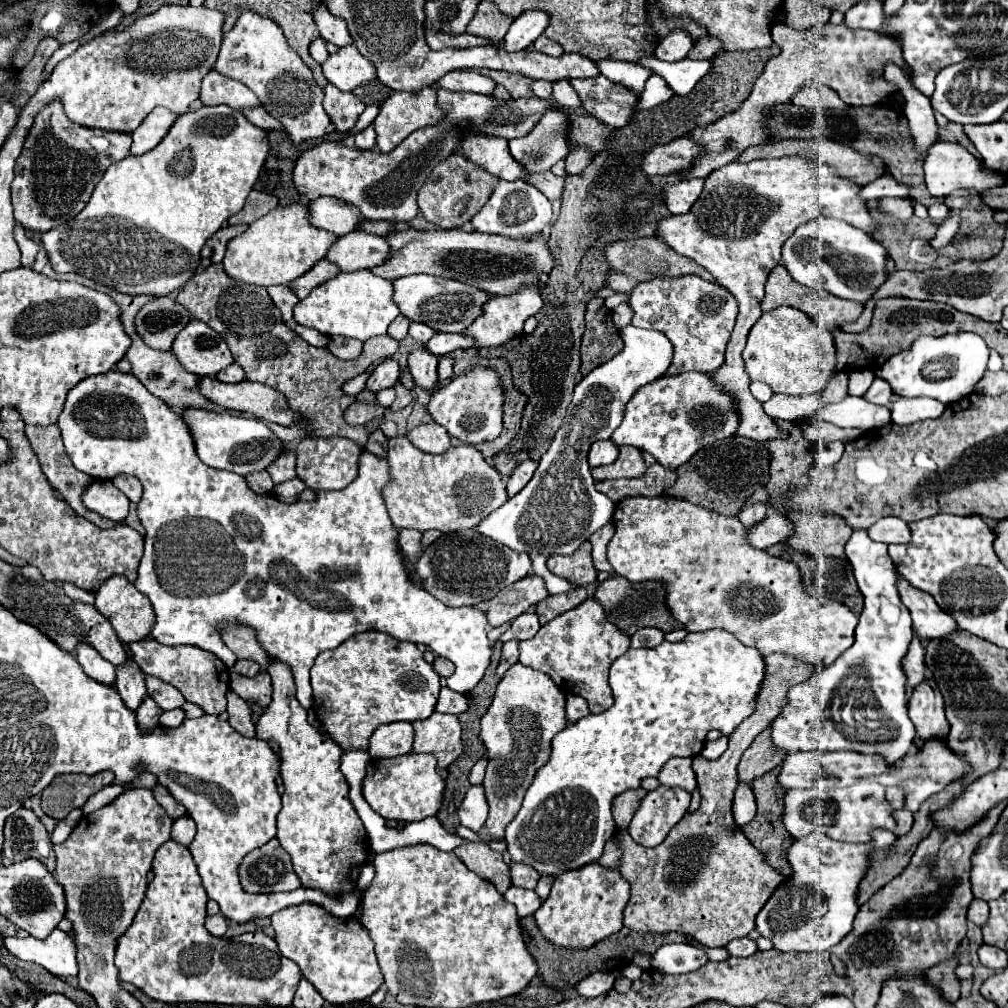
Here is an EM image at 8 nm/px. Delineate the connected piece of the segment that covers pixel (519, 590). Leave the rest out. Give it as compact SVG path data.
M527 575L525 579L509 585L499 591L493 599L487 601L487 621L491 627L499 627L507 621L513 621L521 613L525 613L531 605L537 605L547 597L547 589L541 577Z

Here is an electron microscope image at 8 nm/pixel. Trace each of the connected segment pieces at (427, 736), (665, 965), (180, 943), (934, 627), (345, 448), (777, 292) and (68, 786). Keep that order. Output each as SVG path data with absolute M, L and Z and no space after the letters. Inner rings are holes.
M433 713L423 721L413 721L415 741L411 755L431 753L437 759L437 769L445 771L463 753L461 725L457 715Z
M673 943L663 945L653 953L653 969L667 975L681 975L697 971L707 963L707 955L703 949L693 947L689 943Z
M167 841L163 843L153 861L153 873L155 879L149 883L145 899L133 917L133 923L129 929L117 939L115 947L115 967L119 969L119 979L129 981L135 987L139 987L143 993L157 1001L165 1003L223 1003L223 1005L271 1005L271 1007L287 1007L293 1001L295 989L301 979L301 971L295 961L283 957L277 949L275 939L267 937L263 931L245 933L235 939L227 937L215 937L205 929L205 905L207 905L207 893L201 885L201 877L197 873L197 867L193 863L193 857L187 847ZM157 865L175 865L179 871L179 881L175 881L171 875L167 875L167 869L155 869Z
M897 573L897 589L899 589L903 605L911 611L913 631L919 637L927 637L927 639L947 637L959 629L955 625L955 619L949 617L947 613L943 613L943 609L939 609L939 605L935 603L935 599L929 593L915 589L899 573Z
M305 437L299 441L295 453L297 453L297 477L309 489L319 491L319 489L345 489L349 481L355 479L357 457L361 449L351 439L343 437L331 437L331 439Z
M777 265L769 277L767 277L767 283L765 283L765 297L761 301L761 309L763 311L771 311L779 305L789 305L789 307L795 307L803 313L807 313L813 321L817 321L821 327L833 331L833 329L839 329L843 327L843 323L847 321L855 321L859 317L859 313L863 311L863 307L859 307L859 303L851 301L851 299L839 299L835 295L829 295L827 291L813 291L813 289L807 289L805 285L799 285L783 265Z
M111 771L97 773L93 777L77 775L77 773L65 773L57 775L51 785L41 795L41 807L43 811L53 819L67 817L75 807L83 807L85 801L103 789L105 785L111 785L115 775Z

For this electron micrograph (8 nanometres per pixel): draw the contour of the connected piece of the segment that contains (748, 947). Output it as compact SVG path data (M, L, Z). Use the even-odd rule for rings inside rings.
M735 939L735 941L731 941L727 947L725 947L727 951L729 951L729 955L733 955L733 957L747 957L747 955L753 955L755 951L757 951L757 945L755 945L755 941L751 941L751 939Z

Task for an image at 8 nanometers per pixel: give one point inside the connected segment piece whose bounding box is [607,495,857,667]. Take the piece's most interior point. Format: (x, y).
(714, 579)

